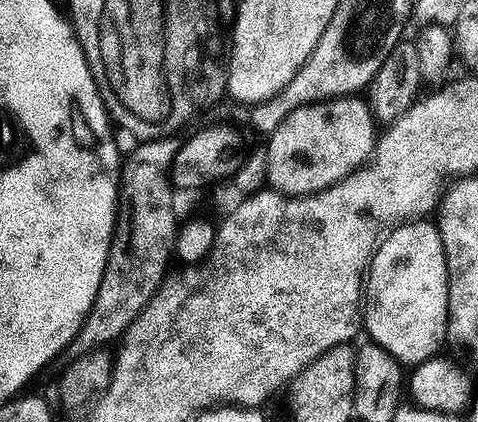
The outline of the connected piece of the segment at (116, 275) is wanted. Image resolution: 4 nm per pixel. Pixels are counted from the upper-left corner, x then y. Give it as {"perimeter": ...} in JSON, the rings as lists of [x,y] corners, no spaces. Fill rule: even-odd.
{"perimeter":[[[167,134],[147,139],[122,161],[117,176],[115,230],[111,237],[110,252],[105,272],[95,294],[86,322],[79,334],[60,353],[62,365],[69,365],[93,349],[107,346],[111,340],[122,337],[133,318],[143,311],[159,288],[166,273],[167,260],[173,254],[177,219],[173,210],[170,171],[174,156],[182,145],[182,137]]]}

